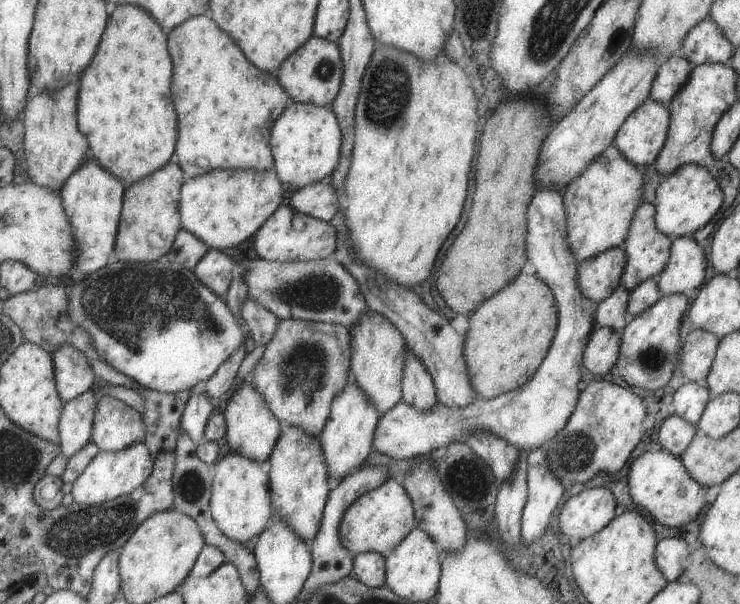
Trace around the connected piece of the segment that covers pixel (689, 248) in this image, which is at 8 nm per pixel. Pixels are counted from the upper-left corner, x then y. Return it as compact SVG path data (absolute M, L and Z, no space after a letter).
M683 235L671 240L667 264L653 280L662 296L690 294L703 284L706 266L702 245L690 235Z

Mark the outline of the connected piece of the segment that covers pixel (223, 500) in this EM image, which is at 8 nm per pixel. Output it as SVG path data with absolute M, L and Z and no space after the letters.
M229 451L214 465L210 486L210 513L221 534L241 546L259 536L273 522L267 466L269 462L251 461L242 454Z

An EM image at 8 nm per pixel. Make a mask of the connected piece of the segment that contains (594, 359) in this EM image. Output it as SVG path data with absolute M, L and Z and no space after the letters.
M597 327L591 331L582 354L582 366L595 376L603 376L618 359L620 331Z

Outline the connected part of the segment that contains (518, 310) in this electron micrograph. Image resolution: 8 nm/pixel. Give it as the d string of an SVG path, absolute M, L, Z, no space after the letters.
M519 273L470 314L463 354L477 398L492 399L525 384L545 355L557 326L556 302L539 277Z

